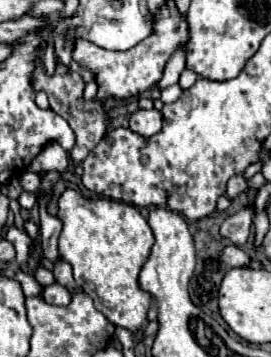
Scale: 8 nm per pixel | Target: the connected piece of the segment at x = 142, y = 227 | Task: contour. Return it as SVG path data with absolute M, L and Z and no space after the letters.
M67 188L57 200L57 218L63 222L59 236L59 254L71 264L77 286L91 296L95 308L115 326L139 332L147 322L151 294L139 288L137 276L151 254L153 232L141 212L125 202L107 198L87 198Z

